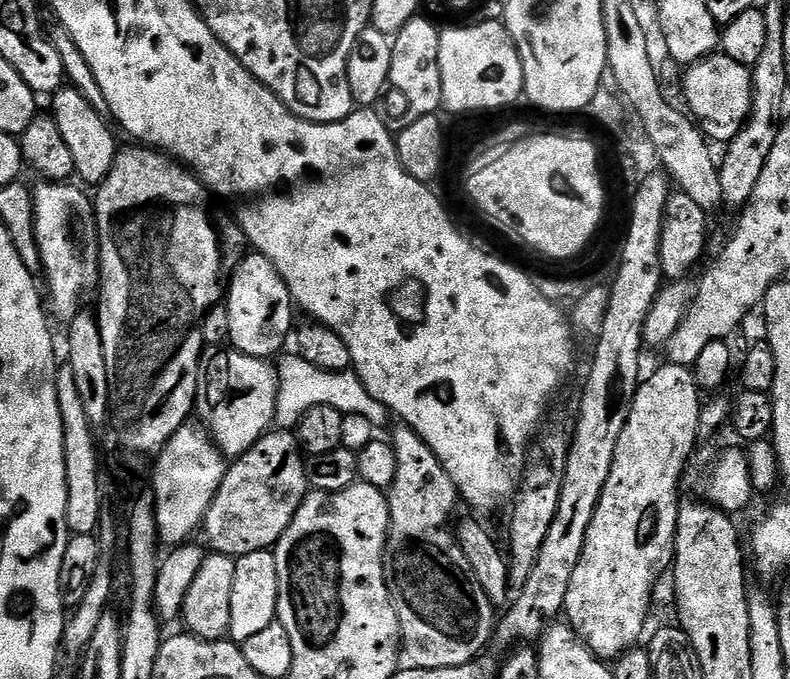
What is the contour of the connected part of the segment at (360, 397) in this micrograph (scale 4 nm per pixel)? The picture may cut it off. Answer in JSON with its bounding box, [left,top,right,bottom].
[275,354,394,430]

